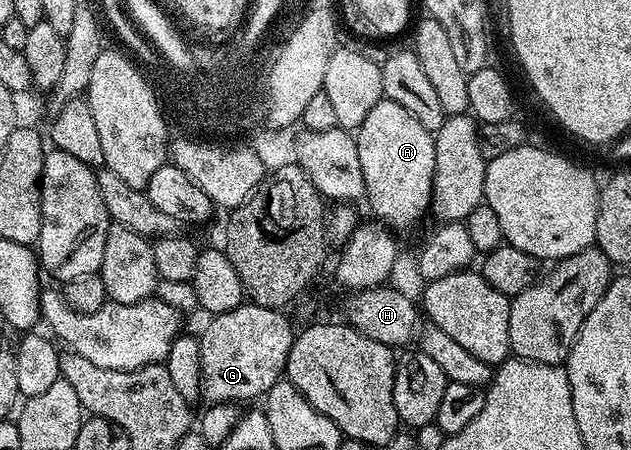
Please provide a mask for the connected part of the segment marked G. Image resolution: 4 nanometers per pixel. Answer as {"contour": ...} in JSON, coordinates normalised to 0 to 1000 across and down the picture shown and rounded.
{"contour":[[[385,676],[379,684],[366,684],[366,693],[339,700],[331,716],[315,742],[319,884],[326,896],[384,898],[393,884],[412,887],[437,849],[447,847],[468,749],[468,731],[452,693]]]}

